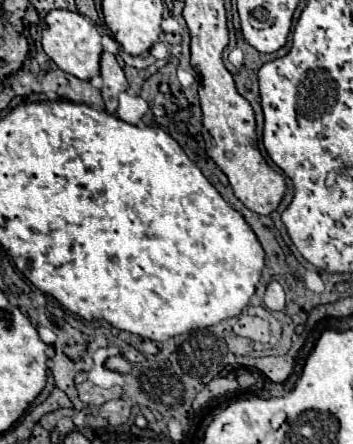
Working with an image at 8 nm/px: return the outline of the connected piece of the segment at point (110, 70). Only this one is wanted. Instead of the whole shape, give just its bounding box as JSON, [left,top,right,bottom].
[100,53,128,115]

